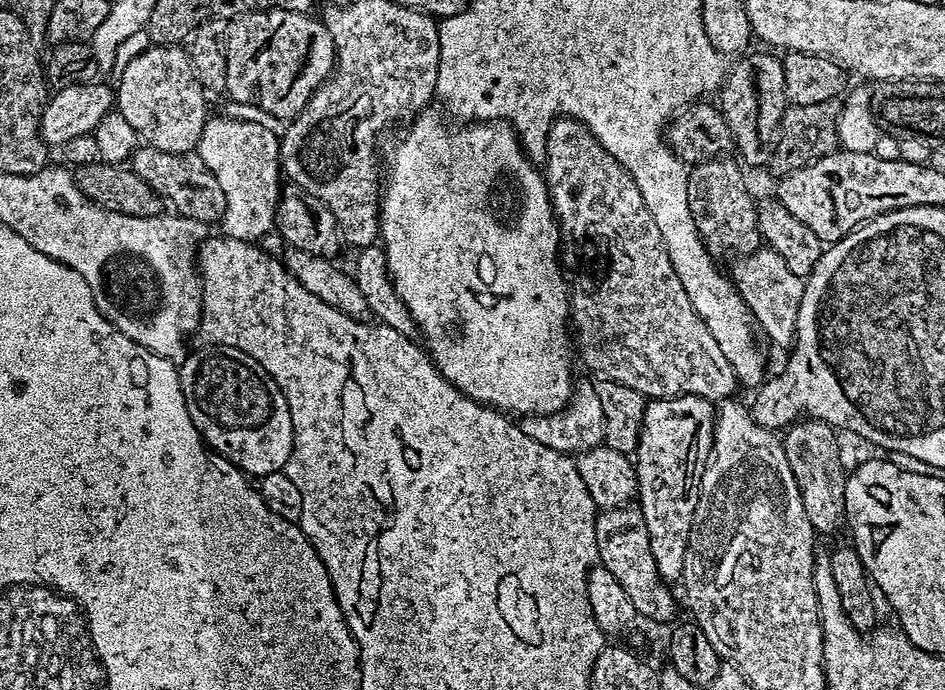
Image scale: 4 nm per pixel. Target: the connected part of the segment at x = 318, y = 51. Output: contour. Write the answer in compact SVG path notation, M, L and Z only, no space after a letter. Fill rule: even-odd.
M245 10L228 25L226 92L232 100L257 104L288 122L332 75L336 47L315 15L279 10Z

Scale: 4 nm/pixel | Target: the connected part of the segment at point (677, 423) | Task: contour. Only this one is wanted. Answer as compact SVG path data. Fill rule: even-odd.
M705 396L648 400L644 429L634 453L638 500L646 509L644 517L654 560L660 575L669 582L679 581L684 575L684 555L690 530L694 527L702 474L712 454L715 434L714 408Z

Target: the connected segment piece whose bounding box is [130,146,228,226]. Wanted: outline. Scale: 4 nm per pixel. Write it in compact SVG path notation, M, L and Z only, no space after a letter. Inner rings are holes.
M147 146L137 147L132 153L130 167L135 171L143 182L148 182L152 190L170 205L173 204L175 211L181 216L198 221L199 224L211 226L219 225L224 219L226 210L226 194L222 192L222 186L218 183L218 178L211 172L210 167L202 160L199 152L163 152L157 148Z

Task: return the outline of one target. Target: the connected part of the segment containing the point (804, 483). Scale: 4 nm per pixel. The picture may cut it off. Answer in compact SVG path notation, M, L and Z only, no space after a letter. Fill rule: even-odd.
M801 418L783 433L782 439L786 450L786 458L790 458L790 470L794 470L794 478L800 487L802 502L806 506L806 514L810 518L813 528L820 534L834 531L840 523L845 523L846 520L845 498L846 484L849 478L844 459L840 456L838 450L837 429L829 424L827 420Z

